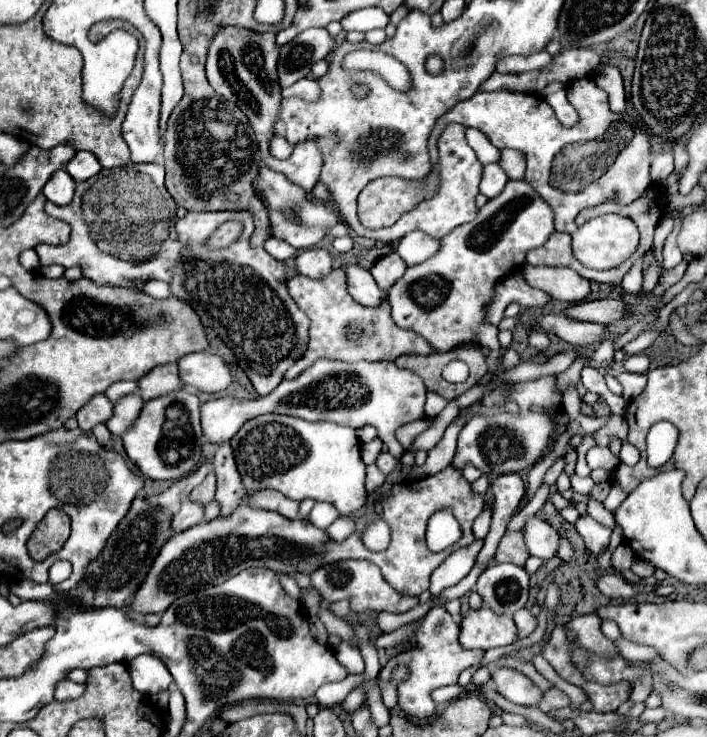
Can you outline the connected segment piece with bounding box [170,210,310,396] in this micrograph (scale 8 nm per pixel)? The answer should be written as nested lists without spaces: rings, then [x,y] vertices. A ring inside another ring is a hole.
[[[188,212],[184,218],[176,222],[176,232],[178,240],[186,246],[184,256],[172,270],[172,294],[178,300],[188,302],[196,314],[200,316],[204,326],[210,326],[222,340],[224,344],[234,352],[238,366],[246,372],[250,378],[254,390],[260,396],[270,394],[278,382],[282,382],[284,372],[306,352],[308,346],[308,330],[310,330],[310,320],[308,316],[296,306],[296,302],[288,296],[286,290],[286,270],[284,264],[274,260],[264,248],[252,248],[248,238],[254,230],[252,224],[252,214],[250,212]],[[228,220],[240,220],[244,224],[244,232],[240,238],[228,246],[228,248],[208,248],[208,238],[210,234],[224,222]]]

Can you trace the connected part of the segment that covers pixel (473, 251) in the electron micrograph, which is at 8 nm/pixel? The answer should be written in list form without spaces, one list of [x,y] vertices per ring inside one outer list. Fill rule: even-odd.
[[[508,180],[504,190],[488,200],[468,224],[454,228],[440,242],[438,254],[424,260],[422,264],[408,266],[404,276],[388,290],[388,302],[392,306],[392,318],[398,326],[422,334],[436,350],[449,351],[463,343],[476,343],[490,350],[500,350],[498,328],[486,320],[488,306],[494,300],[496,282],[520,268],[526,262],[526,254],[532,248],[544,246],[544,242],[554,232],[554,212],[542,200],[540,194],[526,180]]]

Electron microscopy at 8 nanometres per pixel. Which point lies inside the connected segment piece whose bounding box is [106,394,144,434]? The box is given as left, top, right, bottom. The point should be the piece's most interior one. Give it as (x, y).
(126, 409)

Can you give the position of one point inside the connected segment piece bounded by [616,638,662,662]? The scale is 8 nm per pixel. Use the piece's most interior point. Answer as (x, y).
(630, 651)

